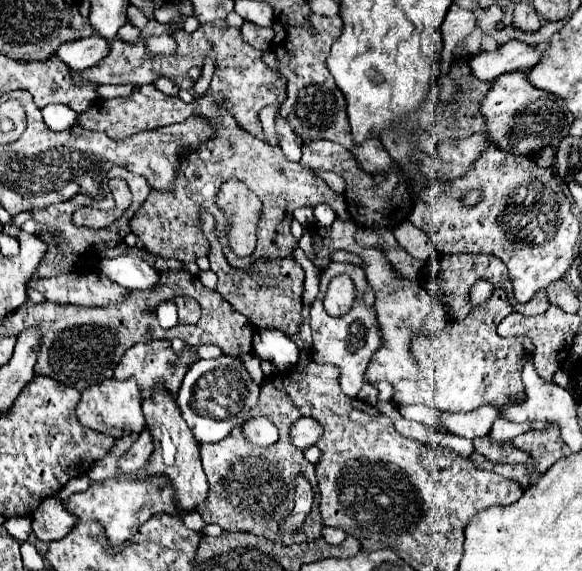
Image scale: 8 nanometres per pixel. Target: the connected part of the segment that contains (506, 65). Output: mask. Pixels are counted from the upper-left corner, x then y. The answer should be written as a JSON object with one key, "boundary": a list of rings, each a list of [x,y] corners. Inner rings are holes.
{"boundary":[[[508,41],[496,51],[488,53],[482,51],[474,57],[470,57],[470,69],[472,75],[482,81],[494,81],[504,73],[510,71],[526,71],[538,65],[542,59],[542,47],[540,45],[528,45],[522,41]]]}

